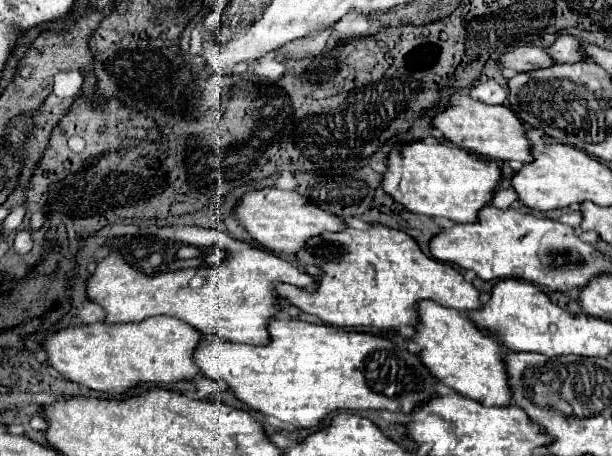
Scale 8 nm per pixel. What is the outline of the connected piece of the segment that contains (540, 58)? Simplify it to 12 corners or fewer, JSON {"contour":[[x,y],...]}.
{"contour":[[535,46],[511,48],[499,66],[515,72],[547,68],[553,60]]}

